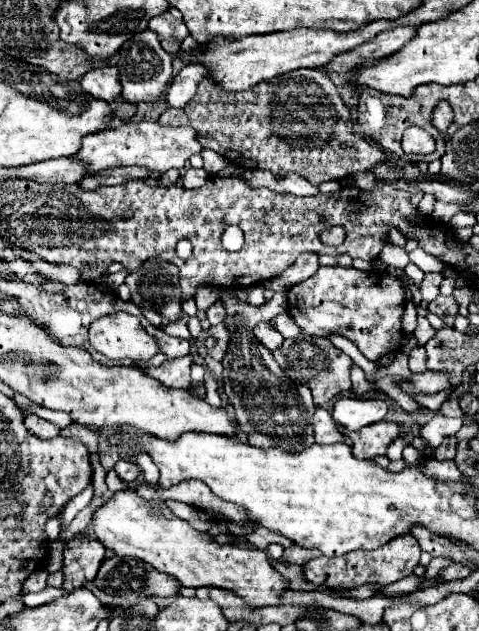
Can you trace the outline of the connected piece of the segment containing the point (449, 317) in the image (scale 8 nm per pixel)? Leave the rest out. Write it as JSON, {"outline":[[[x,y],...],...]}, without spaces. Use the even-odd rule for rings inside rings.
{"outline":[[[445,295],[435,297],[435,299],[429,303],[427,309],[429,309],[431,313],[439,315],[439,317],[445,321],[447,327],[454,326],[455,317],[457,317],[457,311],[459,311],[455,299],[453,299],[453,297],[445,297]]]}

